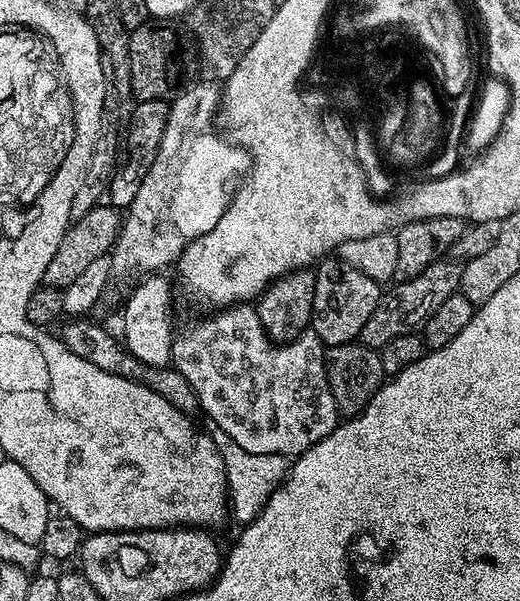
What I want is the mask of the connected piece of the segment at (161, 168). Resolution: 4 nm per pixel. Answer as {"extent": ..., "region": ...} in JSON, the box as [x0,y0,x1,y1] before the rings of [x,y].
{"extent":[109,82,251,280],"region":[[[202,82],[193,84],[188,91],[181,92],[179,96],[176,94],[170,100],[169,117],[161,145],[157,149],[157,157],[153,157],[153,165],[149,165],[149,173],[145,173],[145,181],[141,181],[137,197],[133,197],[131,206],[126,208],[115,246],[109,252],[111,273],[116,280],[125,278],[127,274],[135,275],[138,271],[159,273],[167,269],[163,267],[170,263],[172,266],[194,239],[200,239],[209,233],[209,229],[213,229],[213,225],[217,225],[217,221],[221,221],[233,188],[251,170],[250,155],[230,138],[222,139],[215,132],[215,119],[217,123],[221,111],[221,91],[214,82]]]}

